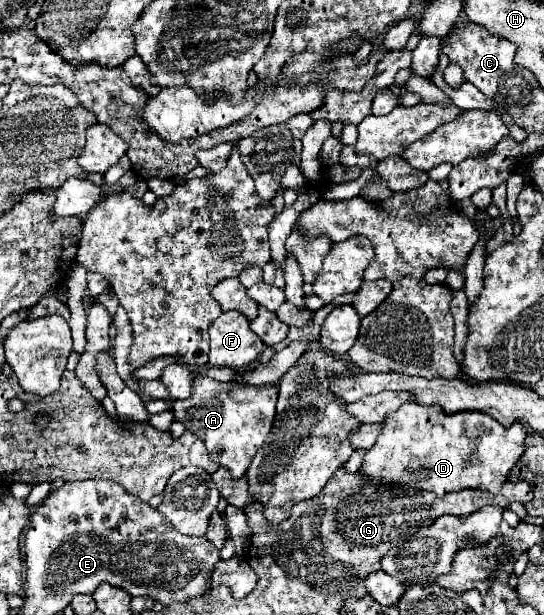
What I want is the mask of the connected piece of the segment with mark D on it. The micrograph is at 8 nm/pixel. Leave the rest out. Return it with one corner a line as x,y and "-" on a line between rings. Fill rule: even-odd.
402,404
382,420
376,444
366,450
360,472
370,482
408,484
434,492
438,498
466,488
498,494
512,466
524,454
526,430
522,424
504,428
492,416
480,412
456,412
446,416
438,406

